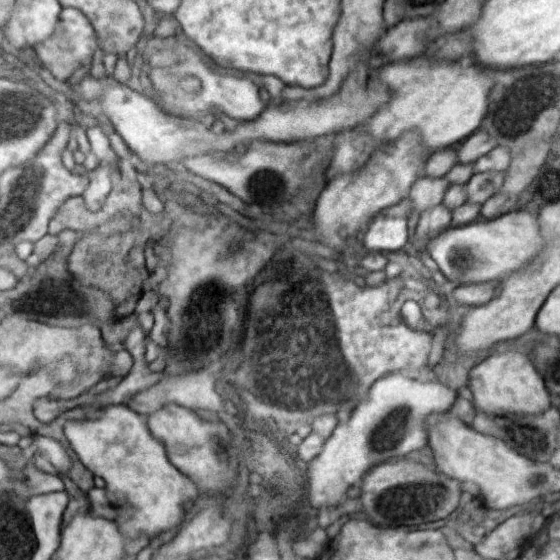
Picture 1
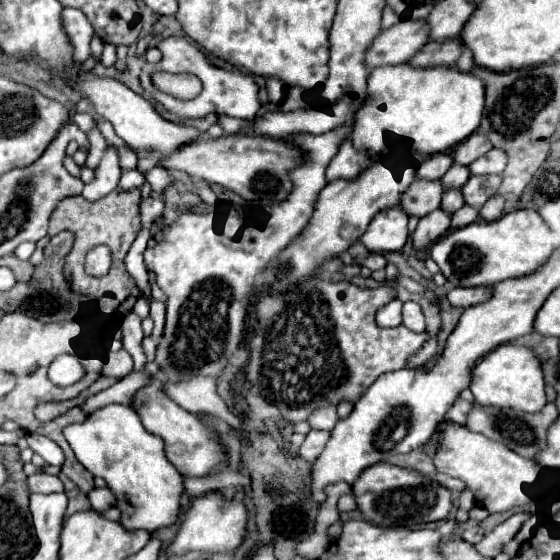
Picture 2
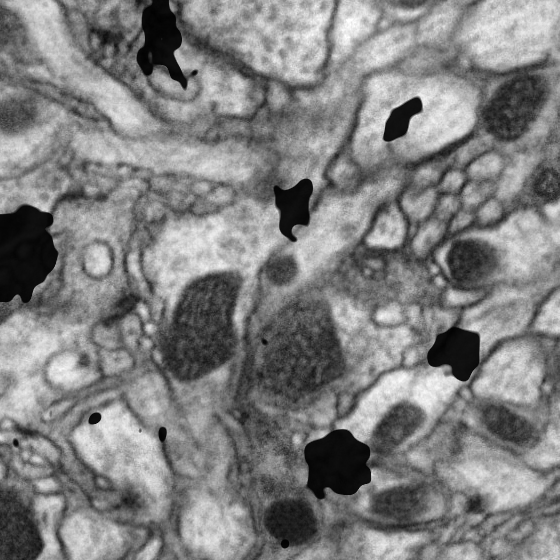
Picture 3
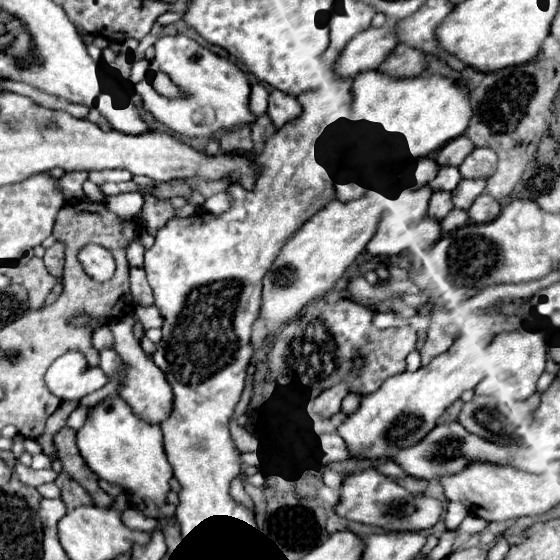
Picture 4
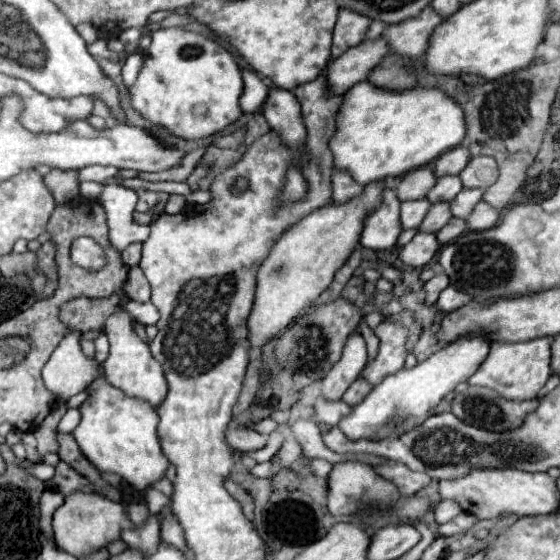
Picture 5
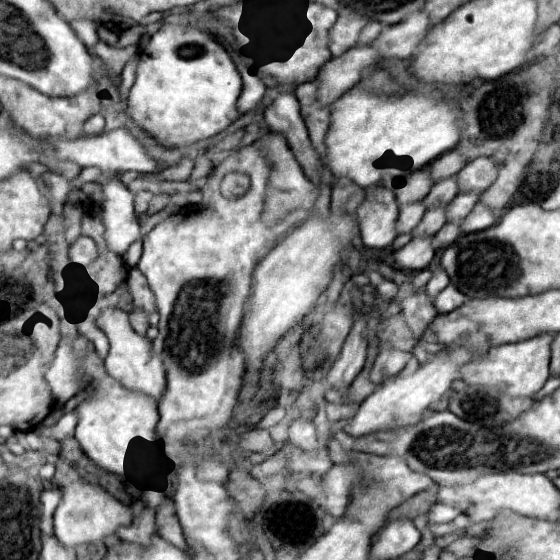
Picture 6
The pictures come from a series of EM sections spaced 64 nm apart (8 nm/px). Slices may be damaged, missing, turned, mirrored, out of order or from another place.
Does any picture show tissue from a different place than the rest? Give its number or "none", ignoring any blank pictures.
none

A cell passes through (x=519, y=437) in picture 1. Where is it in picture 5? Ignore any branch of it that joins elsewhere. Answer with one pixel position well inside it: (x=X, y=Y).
(x=477, y=407)

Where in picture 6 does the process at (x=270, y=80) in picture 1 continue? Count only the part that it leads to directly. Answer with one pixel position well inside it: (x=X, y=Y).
(x=283, y=117)

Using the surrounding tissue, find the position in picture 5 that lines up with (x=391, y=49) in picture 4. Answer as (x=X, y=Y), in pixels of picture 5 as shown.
(x=394, y=55)

